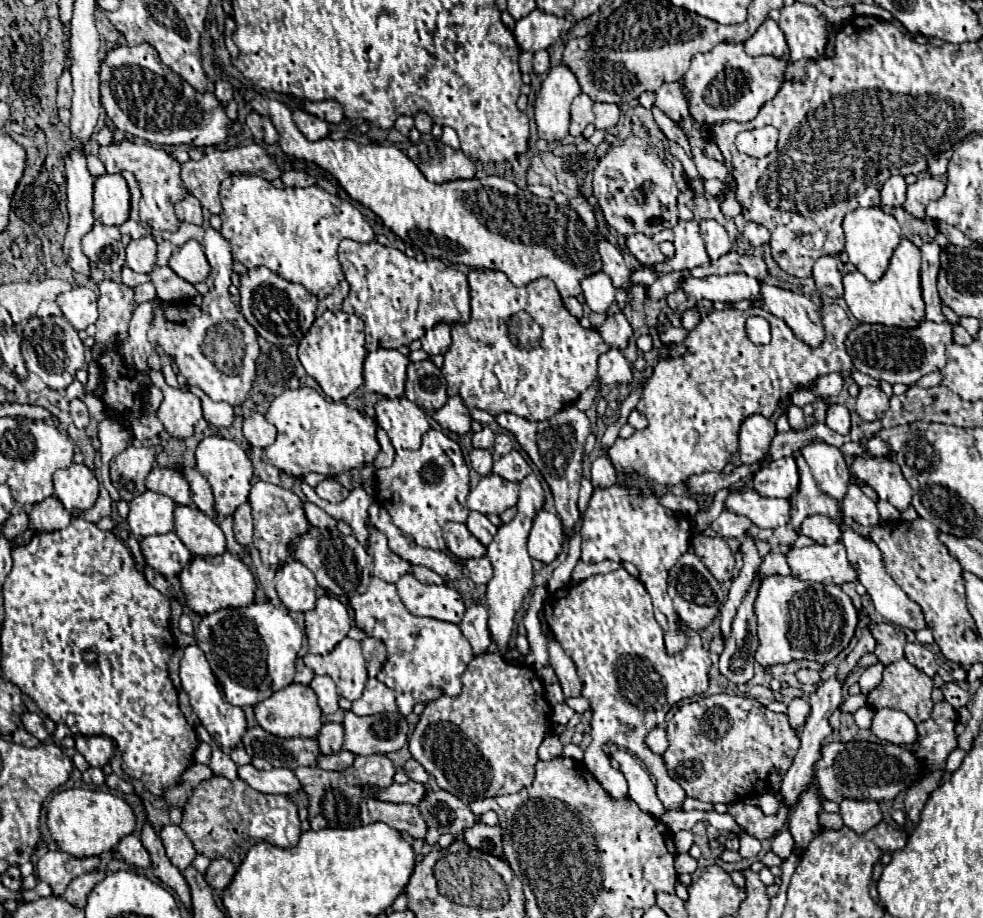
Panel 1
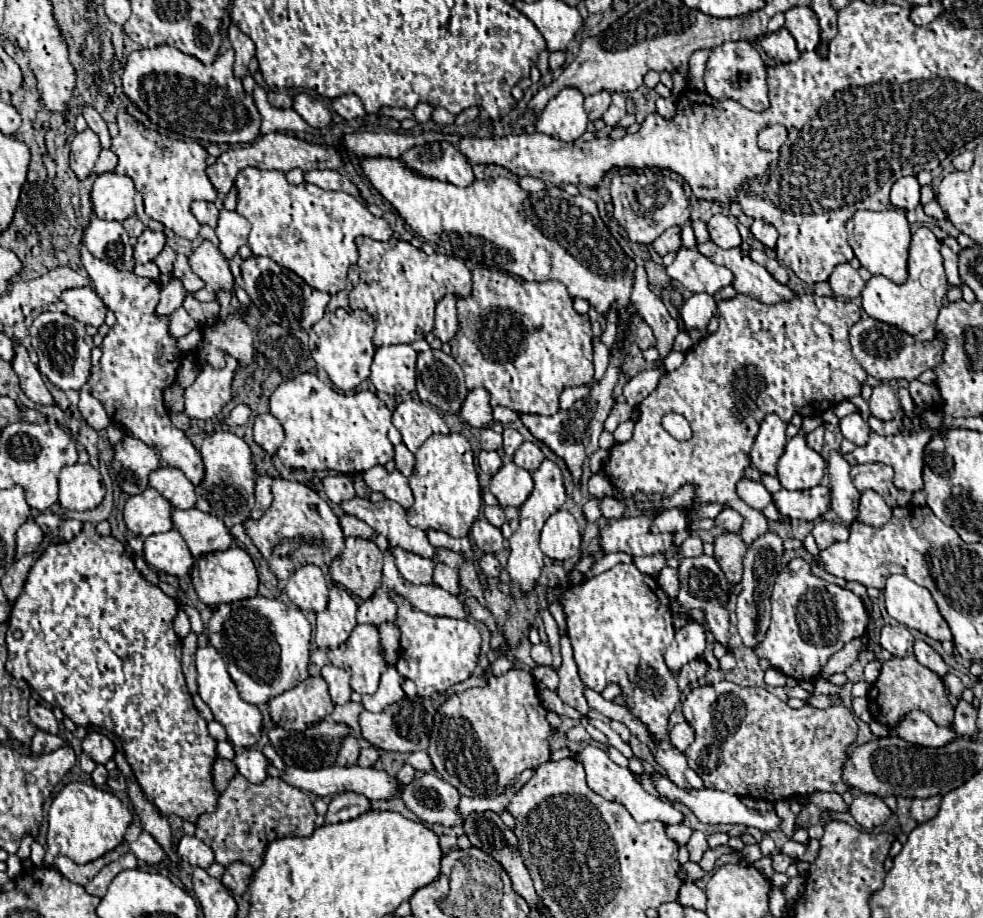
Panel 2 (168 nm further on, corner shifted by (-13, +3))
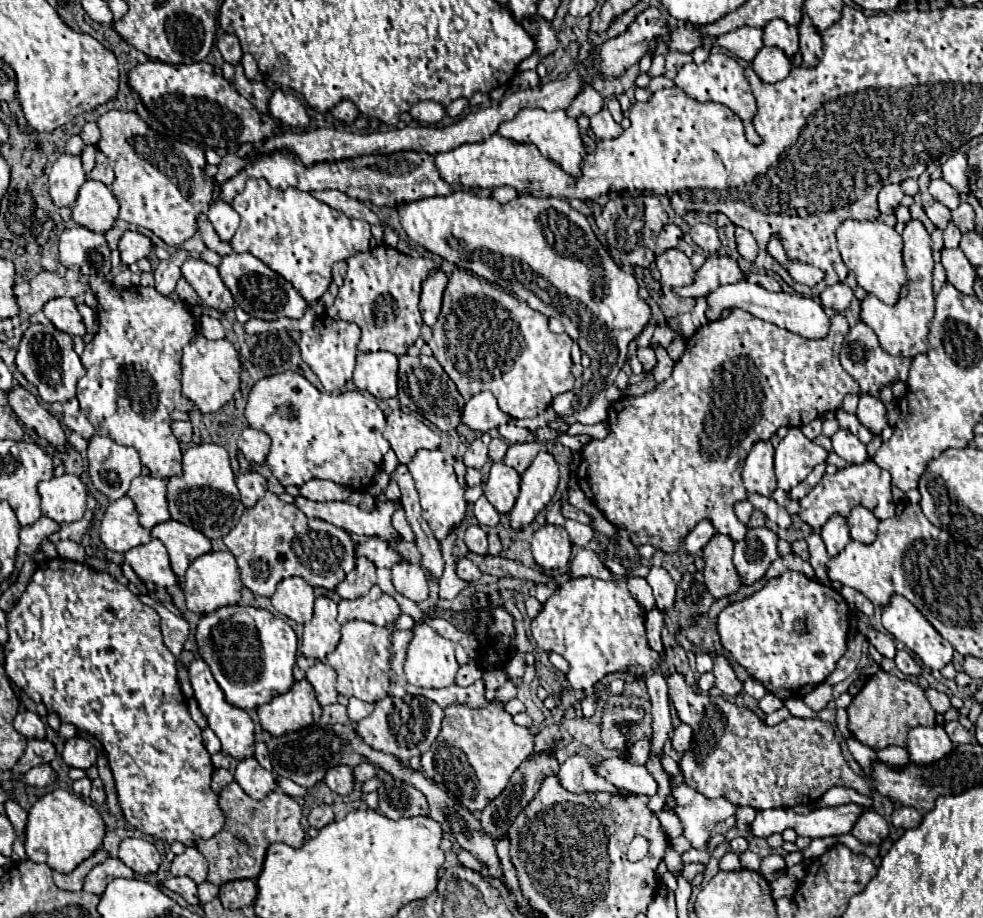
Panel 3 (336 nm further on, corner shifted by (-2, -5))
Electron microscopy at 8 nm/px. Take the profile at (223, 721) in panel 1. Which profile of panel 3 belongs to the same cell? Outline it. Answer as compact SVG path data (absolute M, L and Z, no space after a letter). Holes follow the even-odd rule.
M200 657L190 663L188 673L190 673L190 683L192 683L192 689L194 689L194 699L198 701L198 707L206 715L208 727L222 741L222 753L226 753L226 755L230 755L234 759L252 757L254 755L254 723L248 717L248 713L244 709L238 709L238 707L230 705L224 699L224 693L222 693L220 685L214 681L214 677L210 673L210 667Z

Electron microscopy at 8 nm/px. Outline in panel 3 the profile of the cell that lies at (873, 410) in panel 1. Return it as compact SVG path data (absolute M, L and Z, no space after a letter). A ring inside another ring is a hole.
M860 395L856 417L864 427L868 427L876 435L880 435L880 431L888 425L884 403L872 395Z

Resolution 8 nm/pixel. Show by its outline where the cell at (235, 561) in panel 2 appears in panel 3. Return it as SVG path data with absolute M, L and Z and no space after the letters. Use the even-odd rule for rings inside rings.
M210 551L194 559L184 577L184 595L186 595L188 609L200 615L214 613L216 609L226 605L236 605L242 595L242 581L240 581L240 571L238 571L234 555L228 551L224 553Z

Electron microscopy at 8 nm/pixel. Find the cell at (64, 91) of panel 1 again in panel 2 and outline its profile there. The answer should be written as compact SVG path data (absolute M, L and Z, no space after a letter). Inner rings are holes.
M83 107L83 117L85 117L89 129L93 129L97 133L101 147L111 149L111 137L109 137L109 131L107 131L107 123L101 119L101 115L93 107Z

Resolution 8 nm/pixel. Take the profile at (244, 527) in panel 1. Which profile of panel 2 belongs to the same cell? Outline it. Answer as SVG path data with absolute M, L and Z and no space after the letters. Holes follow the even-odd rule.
M257 475L257 479L255 479L255 497L257 497L257 503L251 509L251 519L259 519L273 501L271 477L269 475Z

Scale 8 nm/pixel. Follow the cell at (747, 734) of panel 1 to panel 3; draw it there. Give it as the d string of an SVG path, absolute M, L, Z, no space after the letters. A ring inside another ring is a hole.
M672 673L668 677L668 695L678 711L680 721L692 727L692 745L680 759L680 771L684 775L686 785L698 789L698 793L708 799L724 797L736 807L748 805L762 811L776 807L814 805L830 787L848 787L862 795L872 795L870 781L866 777L858 777L844 761L834 727L828 721L790 717L770 727L754 711L740 707L724 699L722 695L714 697L692 691L692 687L686 685L680 673Z

